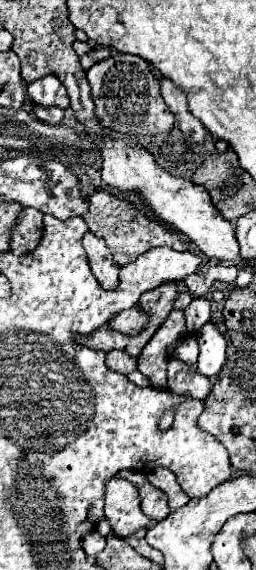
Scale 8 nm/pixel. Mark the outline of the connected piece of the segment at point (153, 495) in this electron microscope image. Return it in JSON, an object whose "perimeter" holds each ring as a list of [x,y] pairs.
{"perimeter":[[[121,471],[117,473],[117,477],[127,477],[129,481],[137,483],[137,491],[139,491],[139,499],[141,499],[141,509],[147,517],[155,519],[155,521],[161,521],[165,519],[171,511],[169,511],[169,505],[167,505],[167,493],[163,493],[161,489],[155,489],[145,473],[137,473],[137,471]]]}

